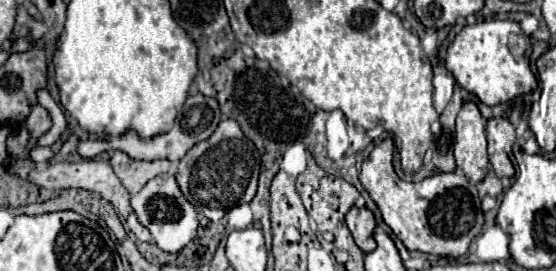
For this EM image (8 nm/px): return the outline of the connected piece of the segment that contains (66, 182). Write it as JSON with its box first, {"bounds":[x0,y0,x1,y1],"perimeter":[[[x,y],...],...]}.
{"bounds":[28,160,132,216],"perimeter":[[[78,160],[78,162],[50,162],[46,168],[38,168],[36,170],[36,176],[32,176],[32,180],[28,182],[34,182],[46,190],[52,190],[52,192],[60,192],[60,190],[68,190],[68,188],[74,188],[74,190],[88,190],[88,192],[94,192],[98,196],[102,196],[110,206],[114,206],[114,210],[120,214],[120,216],[128,216],[132,212],[130,208],[130,194],[128,190],[124,188],[122,180],[114,174],[110,162],[104,162],[104,160]]]}

